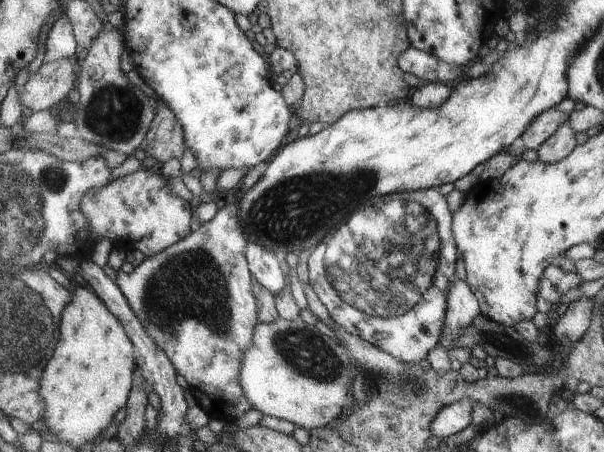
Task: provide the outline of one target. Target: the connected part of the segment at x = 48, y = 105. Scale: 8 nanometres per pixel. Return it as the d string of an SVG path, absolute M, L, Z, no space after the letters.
M74 59L42 63L42 67L28 77L24 89L20 91L20 101L32 113L52 111L64 99L76 95L78 75Z

